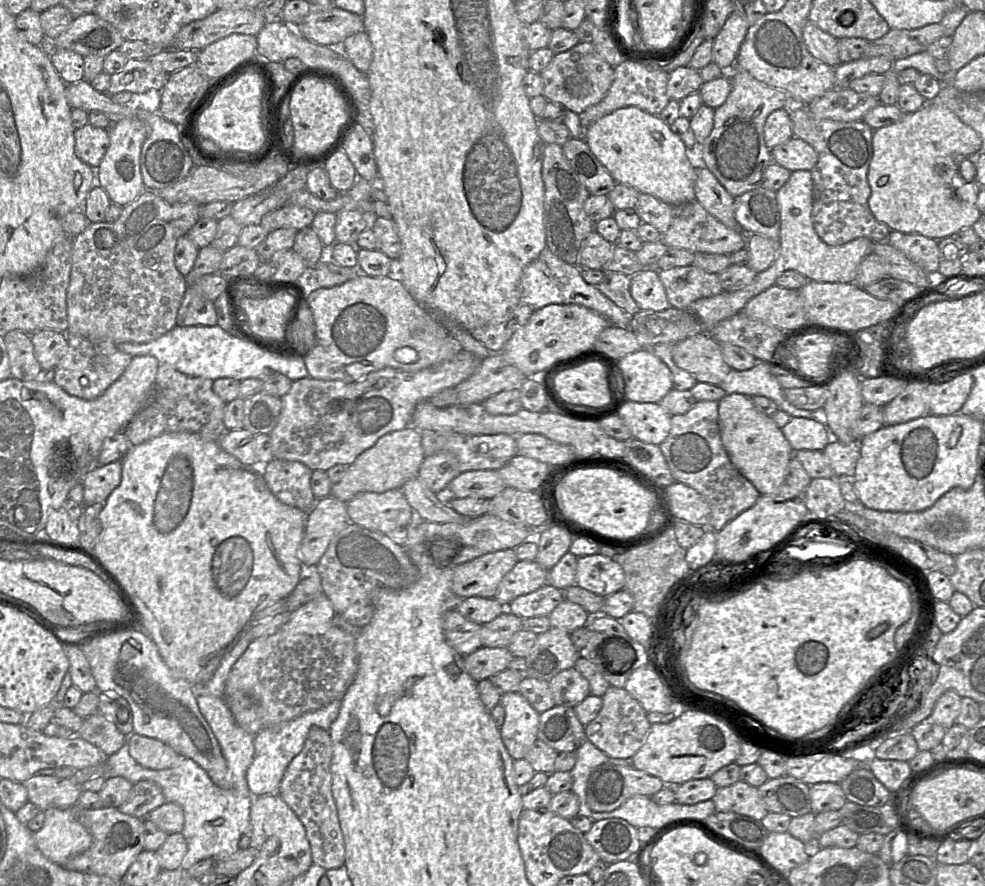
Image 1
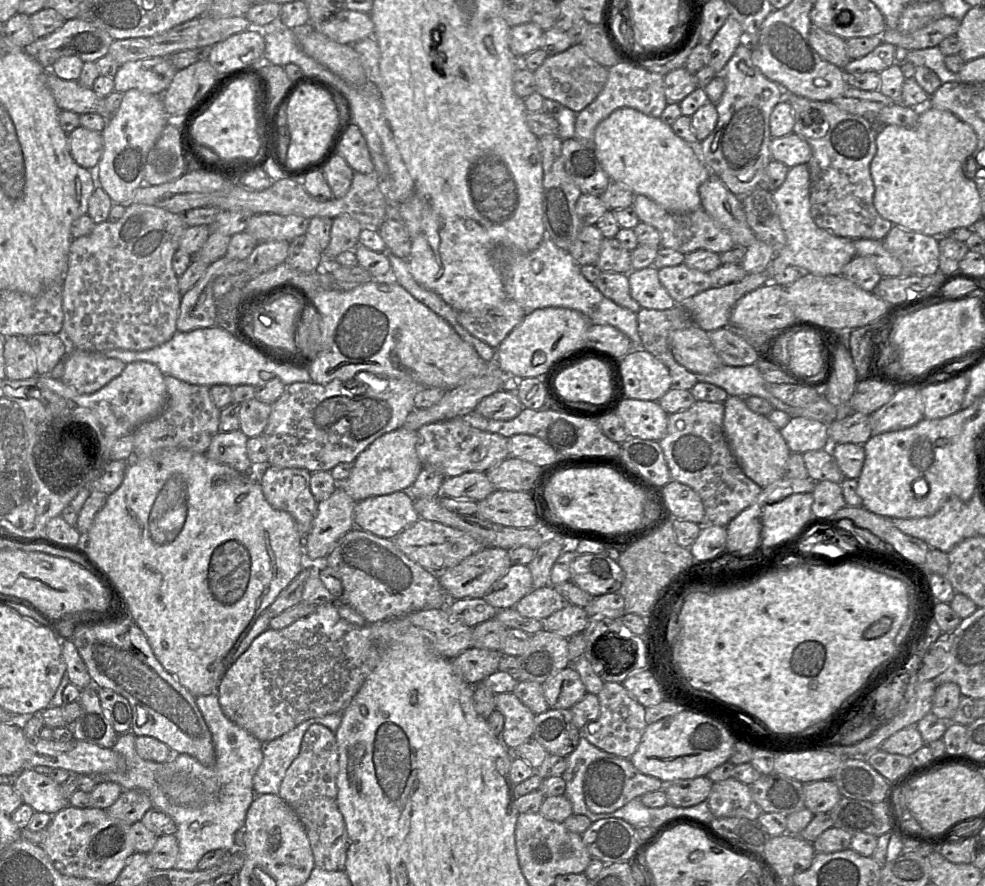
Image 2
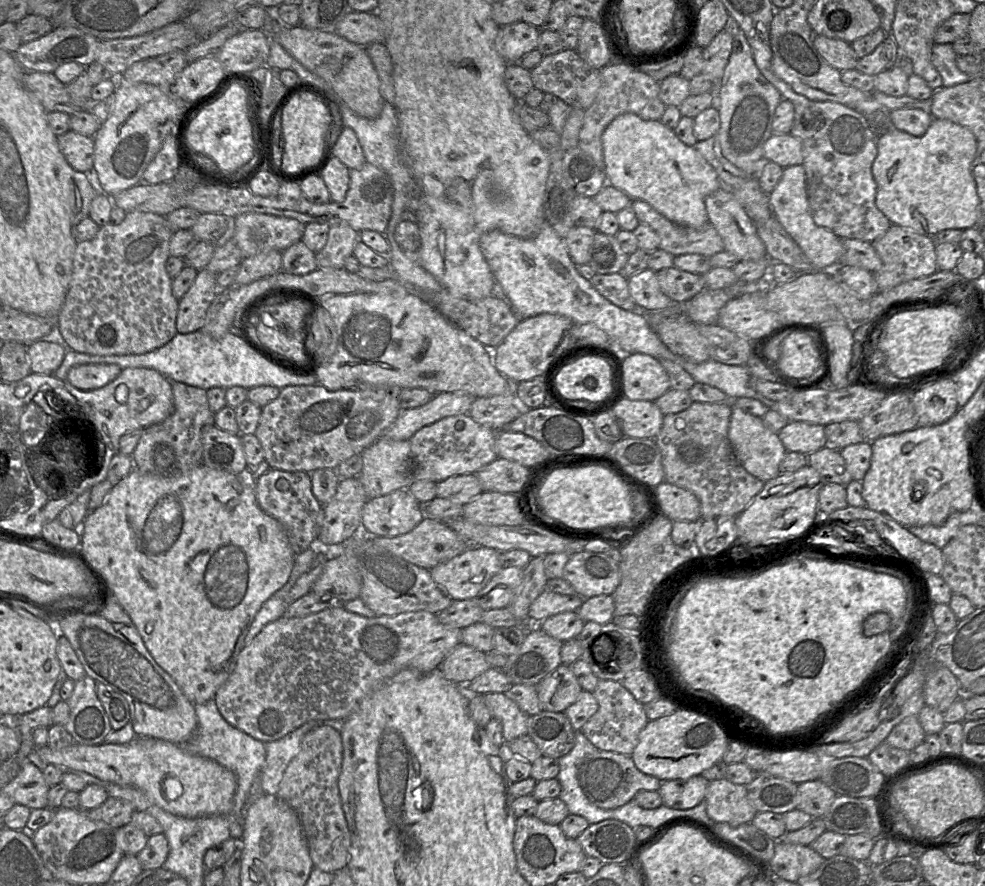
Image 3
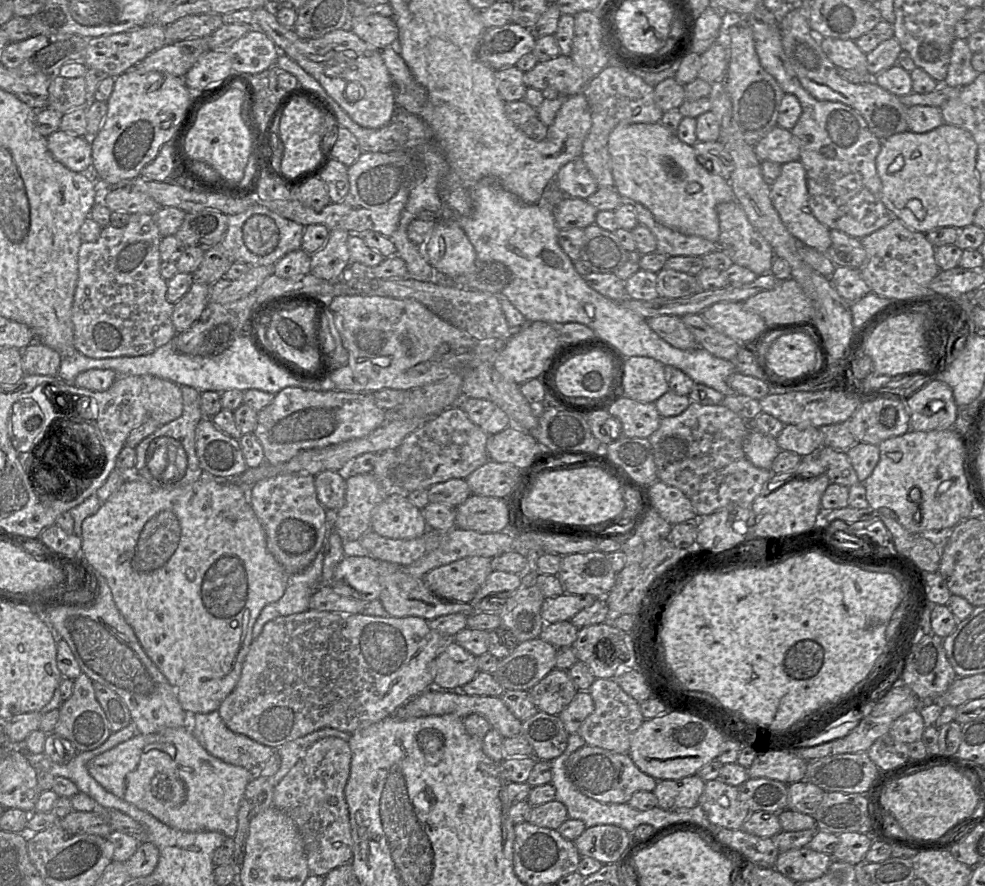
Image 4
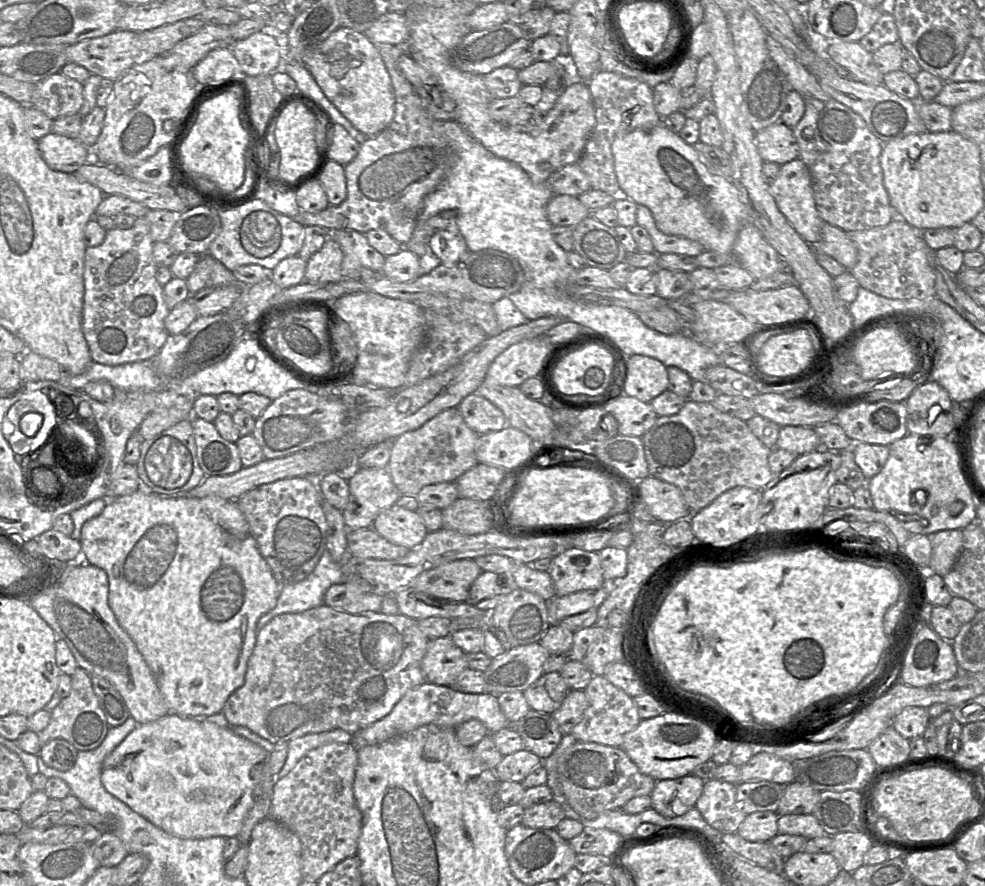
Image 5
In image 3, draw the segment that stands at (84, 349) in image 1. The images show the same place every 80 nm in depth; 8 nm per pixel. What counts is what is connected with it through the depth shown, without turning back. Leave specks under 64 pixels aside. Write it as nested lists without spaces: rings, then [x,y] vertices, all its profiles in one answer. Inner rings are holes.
[[[84,364],[72,367],[67,381],[82,391],[93,391],[115,380],[122,369],[116,364]]]

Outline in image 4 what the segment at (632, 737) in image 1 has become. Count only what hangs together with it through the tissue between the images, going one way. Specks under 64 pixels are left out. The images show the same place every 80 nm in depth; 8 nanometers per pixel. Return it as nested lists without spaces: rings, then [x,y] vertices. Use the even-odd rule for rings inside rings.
[[[597,678],[585,691],[588,691],[592,696],[594,710],[584,720],[577,733],[589,746],[628,754],[631,736],[645,720],[640,711],[639,703],[612,679]]]

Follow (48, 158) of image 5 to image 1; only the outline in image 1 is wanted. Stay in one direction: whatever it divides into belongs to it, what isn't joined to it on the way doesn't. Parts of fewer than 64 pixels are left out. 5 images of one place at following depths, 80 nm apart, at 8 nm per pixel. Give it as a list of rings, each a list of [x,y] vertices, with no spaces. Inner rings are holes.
[[[91,124],[74,132],[75,154],[90,167],[99,166],[109,146],[108,130]]]

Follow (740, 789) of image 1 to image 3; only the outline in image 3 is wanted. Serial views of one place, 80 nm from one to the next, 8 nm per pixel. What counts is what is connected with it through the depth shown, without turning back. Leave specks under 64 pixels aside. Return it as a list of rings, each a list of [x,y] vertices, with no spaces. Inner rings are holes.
[[[726,778],[709,781],[705,801],[707,814],[713,821],[726,822],[732,826],[751,822],[758,812],[747,798],[745,785],[732,783]]]

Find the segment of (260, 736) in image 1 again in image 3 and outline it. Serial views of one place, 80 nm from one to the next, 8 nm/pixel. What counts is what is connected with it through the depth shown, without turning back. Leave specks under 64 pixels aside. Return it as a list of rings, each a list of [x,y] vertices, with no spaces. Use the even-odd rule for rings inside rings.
[[[342,719],[311,720],[279,740],[264,742],[266,759],[259,773],[263,791],[266,794],[277,794],[285,770],[300,752],[302,739],[308,732],[321,725],[327,725],[341,734],[344,723],[345,720]]]

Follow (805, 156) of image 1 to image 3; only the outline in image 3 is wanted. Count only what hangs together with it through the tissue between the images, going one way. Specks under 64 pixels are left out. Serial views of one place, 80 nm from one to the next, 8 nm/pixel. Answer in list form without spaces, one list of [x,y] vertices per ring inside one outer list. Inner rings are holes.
[[[773,133],[764,144],[764,161],[777,163],[783,168],[803,165],[803,143],[790,133]]]

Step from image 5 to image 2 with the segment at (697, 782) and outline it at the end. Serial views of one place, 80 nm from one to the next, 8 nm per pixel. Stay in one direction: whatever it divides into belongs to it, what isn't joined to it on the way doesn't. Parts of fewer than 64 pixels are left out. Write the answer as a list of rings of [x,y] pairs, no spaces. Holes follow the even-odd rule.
[[[699,776],[664,783],[664,791],[668,804],[689,807],[705,801],[710,794],[712,785],[713,782],[707,776]]]

